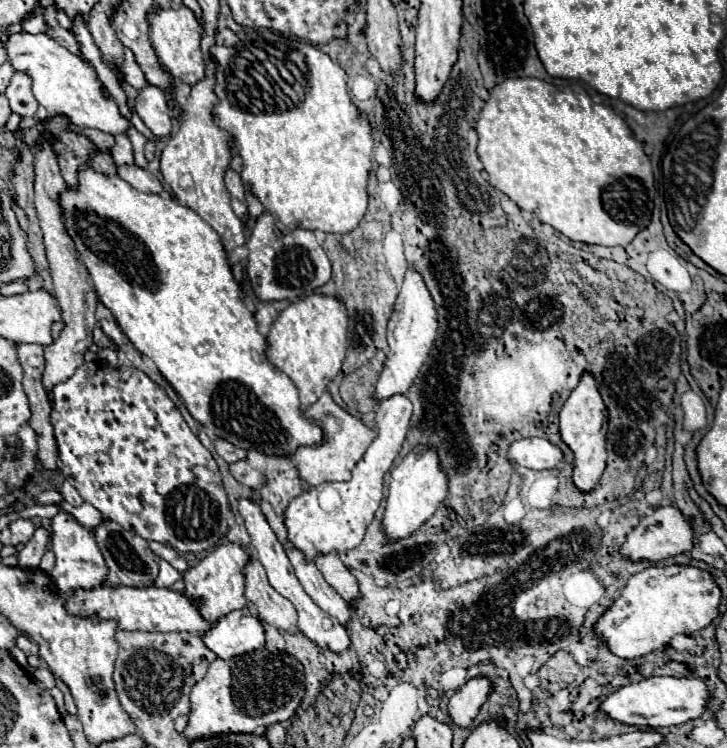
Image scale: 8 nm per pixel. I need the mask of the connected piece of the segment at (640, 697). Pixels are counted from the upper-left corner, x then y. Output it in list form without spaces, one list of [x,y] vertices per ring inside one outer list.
[[[653,676],[643,682],[627,684],[613,694],[605,696],[599,704],[599,712],[609,720],[637,726],[637,728],[663,728],[683,724],[687,720],[699,718],[705,702],[709,698],[709,690],[699,678],[673,678],[673,676]]]

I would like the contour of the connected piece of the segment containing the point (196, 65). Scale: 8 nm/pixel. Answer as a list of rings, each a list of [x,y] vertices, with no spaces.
[[[181,6],[181,8],[169,8],[169,10],[159,10],[153,14],[149,22],[149,38],[151,46],[159,58],[159,62],[169,70],[169,74],[187,86],[197,84],[197,80],[205,78],[205,60],[201,54],[201,24],[197,22],[195,14]]]

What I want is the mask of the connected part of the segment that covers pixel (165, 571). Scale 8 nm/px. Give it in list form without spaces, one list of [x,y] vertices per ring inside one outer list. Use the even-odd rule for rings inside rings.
[[[157,560],[159,562],[159,576],[157,576],[157,580],[153,582],[153,586],[171,586],[173,582],[177,582],[177,580],[181,580],[183,578],[183,574],[181,572],[177,572],[169,562],[165,562],[165,560]]]

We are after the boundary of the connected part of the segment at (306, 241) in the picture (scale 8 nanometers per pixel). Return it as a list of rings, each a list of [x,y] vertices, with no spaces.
[[[263,214],[257,218],[257,224],[251,230],[251,236],[245,246],[249,252],[247,276],[255,296],[261,302],[297,300],[301,296],[309,296],[331,278],[329,258],[325,256],[323,248],[317,244],[315,234],[311,230],[297,228],[289,236],[281,236],[271,214]]]

